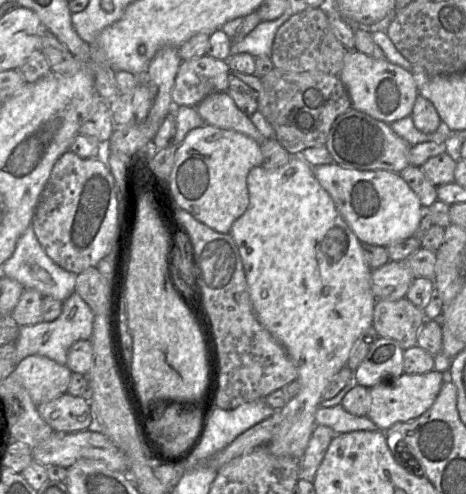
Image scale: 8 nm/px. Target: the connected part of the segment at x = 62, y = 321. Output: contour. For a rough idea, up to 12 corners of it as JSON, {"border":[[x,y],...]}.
{"border":[[74,292],[56,320],[20,327],[16,366],[31,355],[66,365],[94,316]]}

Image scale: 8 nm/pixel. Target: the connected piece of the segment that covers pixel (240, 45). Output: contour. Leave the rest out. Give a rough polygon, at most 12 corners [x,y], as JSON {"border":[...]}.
{"border":[[292,15],[260,22],[244,39],[232,40],[230,57],[271,58],[276,32]]}

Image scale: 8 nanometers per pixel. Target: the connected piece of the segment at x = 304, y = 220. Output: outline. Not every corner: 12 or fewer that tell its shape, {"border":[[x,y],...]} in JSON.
{"border":[[294,154],[252,168],[230,235],[301,391],[267,443],[301,460],[372,326],[363,244]]}

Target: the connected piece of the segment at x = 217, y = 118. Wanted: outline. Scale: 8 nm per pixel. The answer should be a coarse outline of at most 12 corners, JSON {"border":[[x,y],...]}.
{"border":[[228,91],[196,108],[208,125],[266,140]]}

